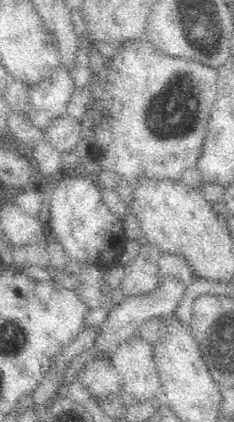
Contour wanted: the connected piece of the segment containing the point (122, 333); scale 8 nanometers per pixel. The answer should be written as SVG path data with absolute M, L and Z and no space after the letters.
M162 252L156 256L158 264L158 282L157 287L151 293L145 293L143 296L135 298L125 298L121 304L114 309L110 309L106 321L97 328L99 338L91 349L97 353L104 353L107 349L115 350L119 344L125 342L128 337L134 335L139 329L139 324L147 320L163 319L172 316L176 312L183 300L183 294L187 288L195 282L196 272L185 261L182 255Z

